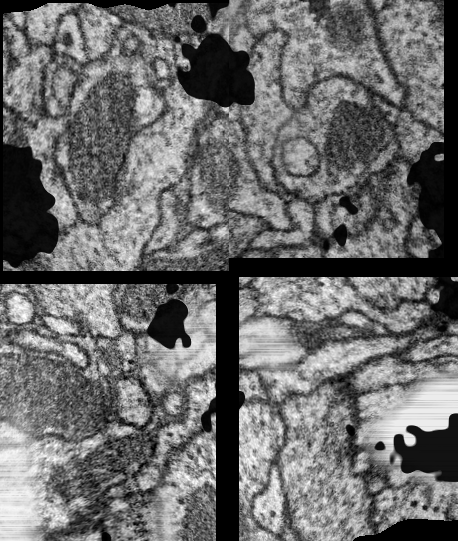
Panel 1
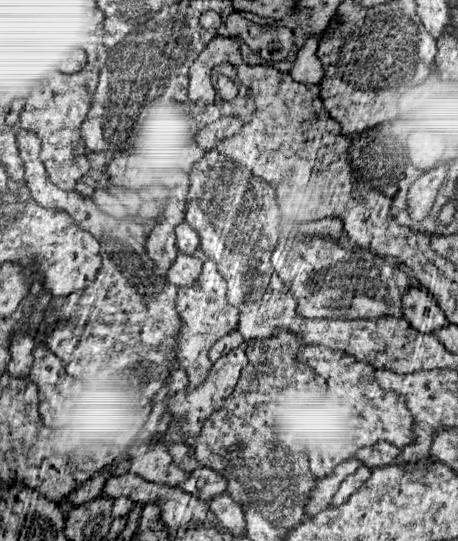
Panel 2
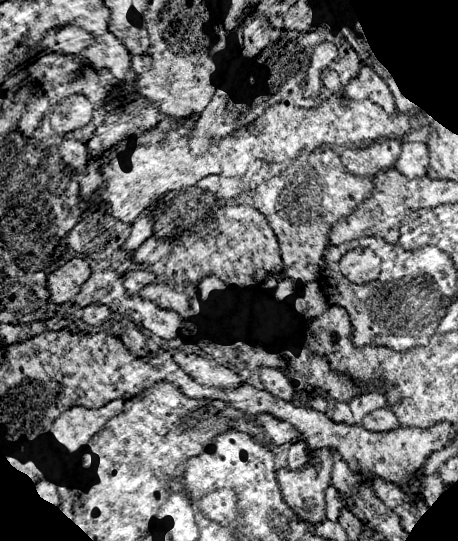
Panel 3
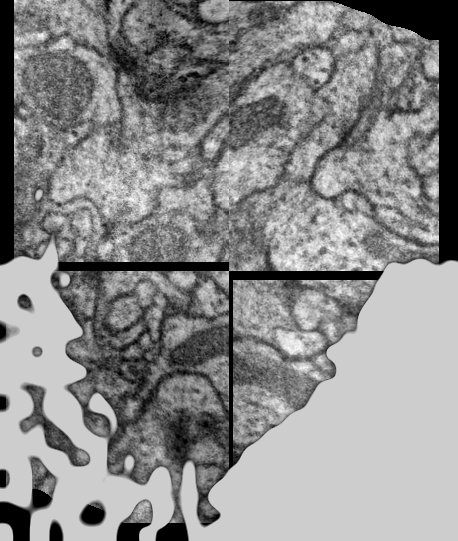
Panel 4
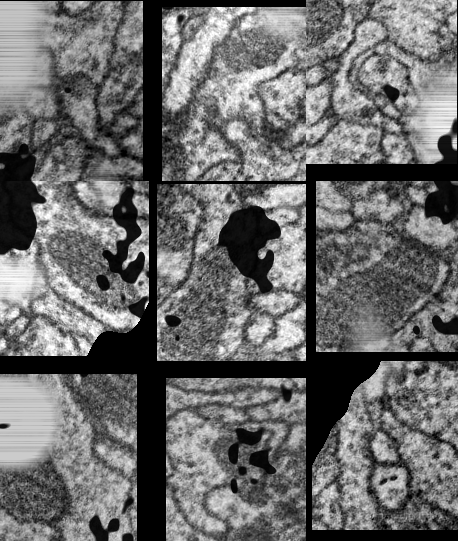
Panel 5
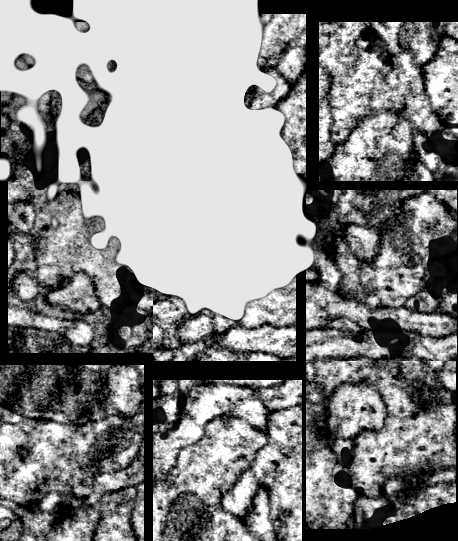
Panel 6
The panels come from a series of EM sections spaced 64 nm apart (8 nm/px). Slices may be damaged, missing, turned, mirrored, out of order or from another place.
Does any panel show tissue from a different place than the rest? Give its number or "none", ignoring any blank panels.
none

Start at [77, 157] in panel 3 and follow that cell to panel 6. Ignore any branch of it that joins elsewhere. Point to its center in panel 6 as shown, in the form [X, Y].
[79, 296]

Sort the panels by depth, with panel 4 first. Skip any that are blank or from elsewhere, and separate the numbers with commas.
4, 2, 5, 6, 1, 3

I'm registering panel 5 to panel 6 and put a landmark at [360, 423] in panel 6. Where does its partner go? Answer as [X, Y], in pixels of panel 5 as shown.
[298, 98]

